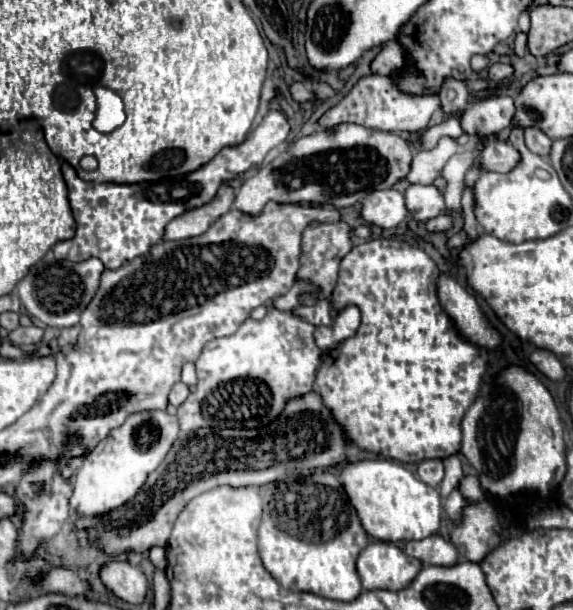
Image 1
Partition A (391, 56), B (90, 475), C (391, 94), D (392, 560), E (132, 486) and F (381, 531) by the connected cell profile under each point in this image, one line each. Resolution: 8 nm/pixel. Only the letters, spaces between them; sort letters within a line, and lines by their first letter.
A
B E
C
D
F

